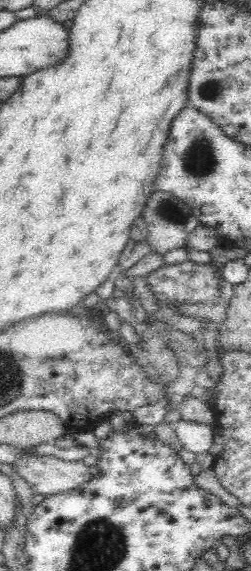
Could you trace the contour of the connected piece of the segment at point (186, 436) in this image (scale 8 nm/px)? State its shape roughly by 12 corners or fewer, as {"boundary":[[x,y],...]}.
{"boundary":[[179,420],[181,448],[199,463],[215,436],[210,425]]}

